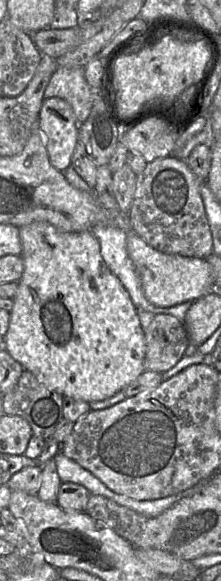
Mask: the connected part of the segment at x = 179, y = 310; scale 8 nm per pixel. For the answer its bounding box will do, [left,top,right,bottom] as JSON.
[91,223,194,321]

